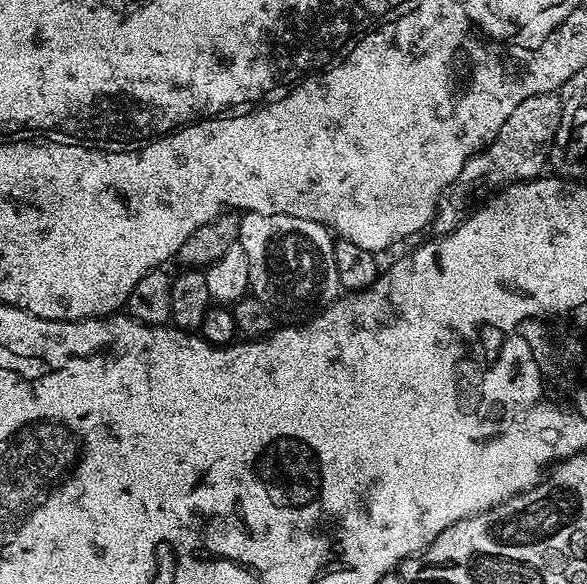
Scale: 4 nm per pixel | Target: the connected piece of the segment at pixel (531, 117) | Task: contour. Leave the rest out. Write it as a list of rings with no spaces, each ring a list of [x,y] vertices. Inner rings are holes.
[[[557,92],[535,94],[527,102],[519,102],[515,111],[503,122],[503,130],[482,152],[472,156],[463,166],[459,178],[451,182],[437,204],[437,215],[433,218],[432,231],[445,236],[456,230],[470,211],[473,196],[484,197],[507,184],[518,184],[520,180],[535,180],[547,168],[547,157],[553,147],[553,139],[561,121],[561,97]]]

